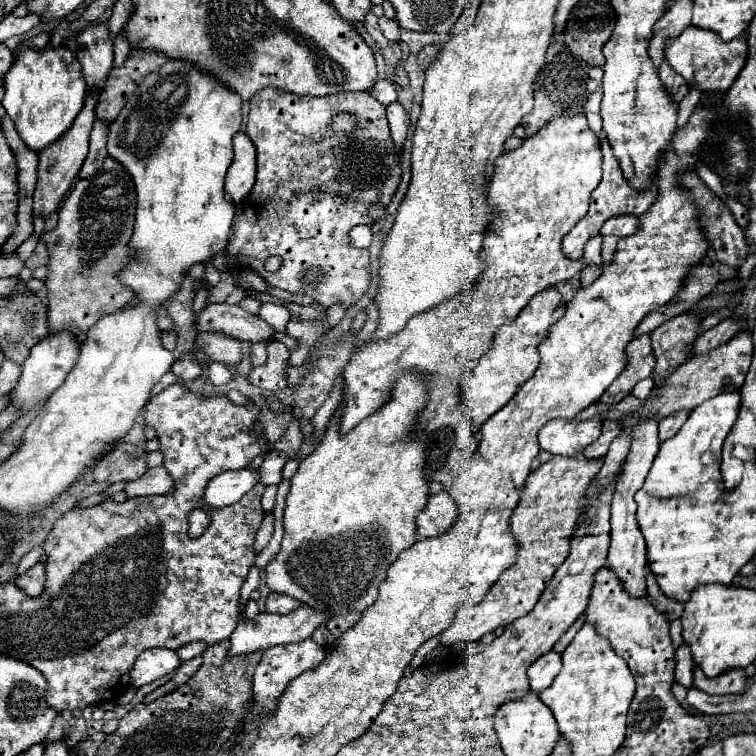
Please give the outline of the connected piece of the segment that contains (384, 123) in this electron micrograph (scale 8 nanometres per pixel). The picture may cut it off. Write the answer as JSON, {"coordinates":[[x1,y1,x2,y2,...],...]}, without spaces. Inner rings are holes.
{"coordinates":[[264,88,250,100,246,134,256,146,258,174,252,192,242,204,242,216,234,222,226,246,226,252,232,258,232,268,250,268,272,286,282,288,290,294,306,294,326,308,336,302,352,306,360,300,360,296,370,284,370,254,368,250,354,248,350,244,348,232,358,224,372,224,372,220,368,218,368,206,372,202,388,204,400,182,400,158,394,152,394,144,390,138,386,106,374,100,368,92,342,92,312,98,292,96,290,92,278,88],[336,112,356,114,358,130,354,134,330,132,328,122],[270,256,282,258,282,266,274,274,264,270,264,262],[310,266,324,268,324,280,318,286,308,286,300,282,302,272]]}

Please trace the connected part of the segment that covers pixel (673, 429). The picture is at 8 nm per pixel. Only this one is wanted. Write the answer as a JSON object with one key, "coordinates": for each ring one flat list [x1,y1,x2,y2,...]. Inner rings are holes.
{"coordinates":[[680,410,680,412,674,412,674,414,666,416,664,420,660,420,660,424,658,424,658,440,666,442,668,438,672,438,680,430,680,426,686,422,688,414,690,414,688,410]]}

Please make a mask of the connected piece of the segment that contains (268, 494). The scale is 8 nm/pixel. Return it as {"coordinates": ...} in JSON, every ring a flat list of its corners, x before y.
{"coordinates":[[266,486,261,499,261,506,265,513,271,513,274,509,278,486]]}

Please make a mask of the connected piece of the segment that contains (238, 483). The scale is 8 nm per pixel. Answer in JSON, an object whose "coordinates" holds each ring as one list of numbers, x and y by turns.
{"coordinates":[[248,468,228,470,224,474,214,476,206,484,204,500,208,502,208,506,214,506,214,508,230,506,232,502,240,500,256,482,258,482,256,470,248,470]]}

